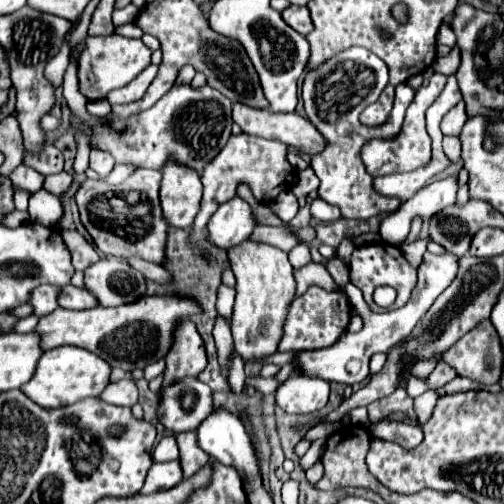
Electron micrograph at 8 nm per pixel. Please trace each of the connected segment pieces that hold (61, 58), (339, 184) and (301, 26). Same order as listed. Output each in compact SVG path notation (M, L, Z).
M64 44L62 50L48 62L48 66L44 70L44 76L50 80L50 84L54 88L58 88L62 84L62 80L64 80L64 72L68 68L68 56L70 56L70 46Z
M350 46L342 52L338 52L336 56L328 58L320 66L312 68L304 78L302 98L304 98L306 116L320 130L320 134L324 134L324 138L328 142L324 154L318 154L316 158L312 158L312 168L316 172L316 176L320 178L318 194L328 204L338 206L342 210L344 218L368 220L370 216L394 212L402 204L400 198L388 198L374 190L374 184L372 184L374 180L370 174L366 174L364 162L360 158L360 150L368 140L396 138L396 134L402 130L406 108L410 106L410 102L414 98L414 90L408 88L408 84L398 84L395 88L390 120L378 128L368 128L368 126L360 124L360 120L358 120L360 112L378 100L378 96L382 94L386 84L388 84L386 64L370 50L358 48L358 46Z
M288 6L284 12L282 12L282 18L300 34L310 34L314 30L314 24L310 20L310 12L306 6Z

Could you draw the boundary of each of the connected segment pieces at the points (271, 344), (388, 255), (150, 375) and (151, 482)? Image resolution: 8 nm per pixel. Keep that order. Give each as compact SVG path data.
M244 240L238 246L232 246L228 252L232 272L236 276L236 304L232 314L232 336L234 350L248 362L260 360L276 352L278 342L282 338L284 318L288 314L288 306L294 300L296 282L292 274L292 266L288 262L288 254L276 246Z
M366 244L366 246L356 248L354 254L352 254L352 258L350 258L350 280L352 280L354 286L358 286L358 288L362 290L364 300L370 304L370 308L372 308L374 312L382 312L384 308L380 308L380 306L372 300L372 292L374 292L378 286L384 286L384 284L396 288L398 298L396 298L396 302L388 308L388 310L396 310L396 308L400 308L400 306L404 306L404 304L408 302L408 298L410 298L410 294L412 294L412 290L414 290L414 286L416 286L418 272L416 272L416 268L412 268L412 266L408 264L408 260L404 258L404 254L402 254L400 248L396 248L396 246L392 246L392 244Z
M161 358L160 360L155 360L147 364L144 368L144 378L150 382L155 379L161 373L163 373L165 369L165 359Z
M172 460L172 462L156 462L146 476L146 482L140 490L140 494L152 494L152 492L160 492L160 490L168 490L172 486L176 486L182 480L182 470L180 470L180 462Z

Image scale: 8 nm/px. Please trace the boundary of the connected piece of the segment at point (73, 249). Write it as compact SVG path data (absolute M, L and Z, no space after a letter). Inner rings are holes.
M60 230L60 234L72 256L72 266L76 270L86 270L88 266L92 266L94 262L100 260L96 250L76 230Z

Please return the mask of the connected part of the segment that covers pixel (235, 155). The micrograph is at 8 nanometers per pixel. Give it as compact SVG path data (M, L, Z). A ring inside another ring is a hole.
M242 132L238 136L230 136L228 144L218 154L218 158L214 158L212 164L208 164L206 170L202 172L204 196L202 196L202 208L194 220L194 226L192 226L192 232L188 238L190 244L198 244L198 242L208 238L208 228L206 228L208 220L212 218L212 214L216 212L216 206L220 206L220 202L226 202L226 198L232 198L232 194L236 194L240 180L248 182L254 198L258 202L264 202L264 204L268 204L280 192L284 192L288 186L292 186L294 168L286 160L286 148L288 146L284 146L282 142L264 140L258 136L250 136L246 132Z

